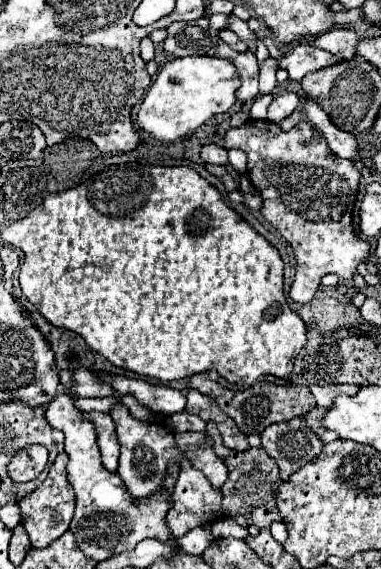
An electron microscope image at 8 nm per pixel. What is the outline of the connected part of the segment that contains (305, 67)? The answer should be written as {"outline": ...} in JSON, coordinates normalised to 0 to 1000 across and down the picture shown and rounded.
{"outline":[[[782,77],[782,81],[761,81],[751,102],[730,105],[730,116],[745,120],[761,130],[761,141],[793,141],[803,130],[845,123],[856,116],[877,116],[892,112],[898,102],[877,98],[856,88],[840,88],[819,77]]]}

